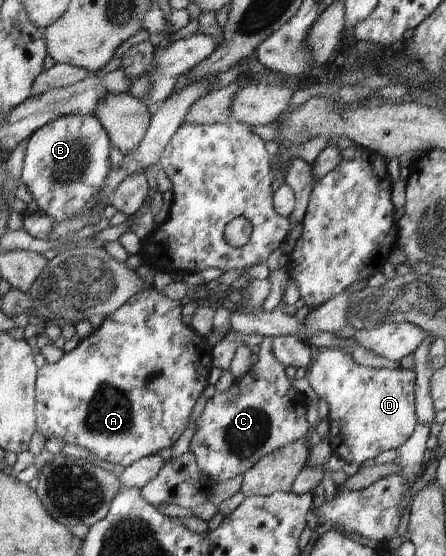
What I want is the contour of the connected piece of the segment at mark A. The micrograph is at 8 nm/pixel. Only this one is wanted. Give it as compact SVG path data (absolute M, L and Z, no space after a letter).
M147 287L145 290L135 293L121 307L118 307L113 313L106 317L103 323L93 329L93 331L82 339L77 347L69 353L64 353L57 363L43 364L38 368L36 379L36 431L43 435L45 439L61 439L65 444L77 445L87 449L91 455L95 455L99 461L105 463L115 463L129 467L138 459L153 454L158 454L163 449L169 449L175 445L175 441L183 435L183 431L189 423L189 417L197 403L197 399L203 393L204 388L208 385L209 374L214 367L211 359L212 346L202 335L191 329L191 326L185 325L181 320L181 309L184 302L180 300L169 299L153 287Z

